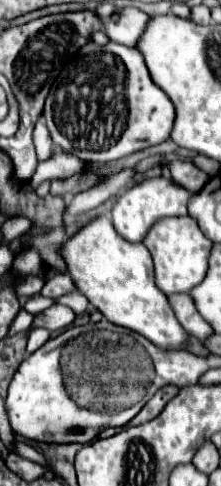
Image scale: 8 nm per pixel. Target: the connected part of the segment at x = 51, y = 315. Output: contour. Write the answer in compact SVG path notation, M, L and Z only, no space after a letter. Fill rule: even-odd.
M57 303L57 305L49 307L47 311L39 313L33 321L33 327L45 327L49 331L59 331L59 329L69 327L73 323L73 319L75 319L75 313L69 307Z

